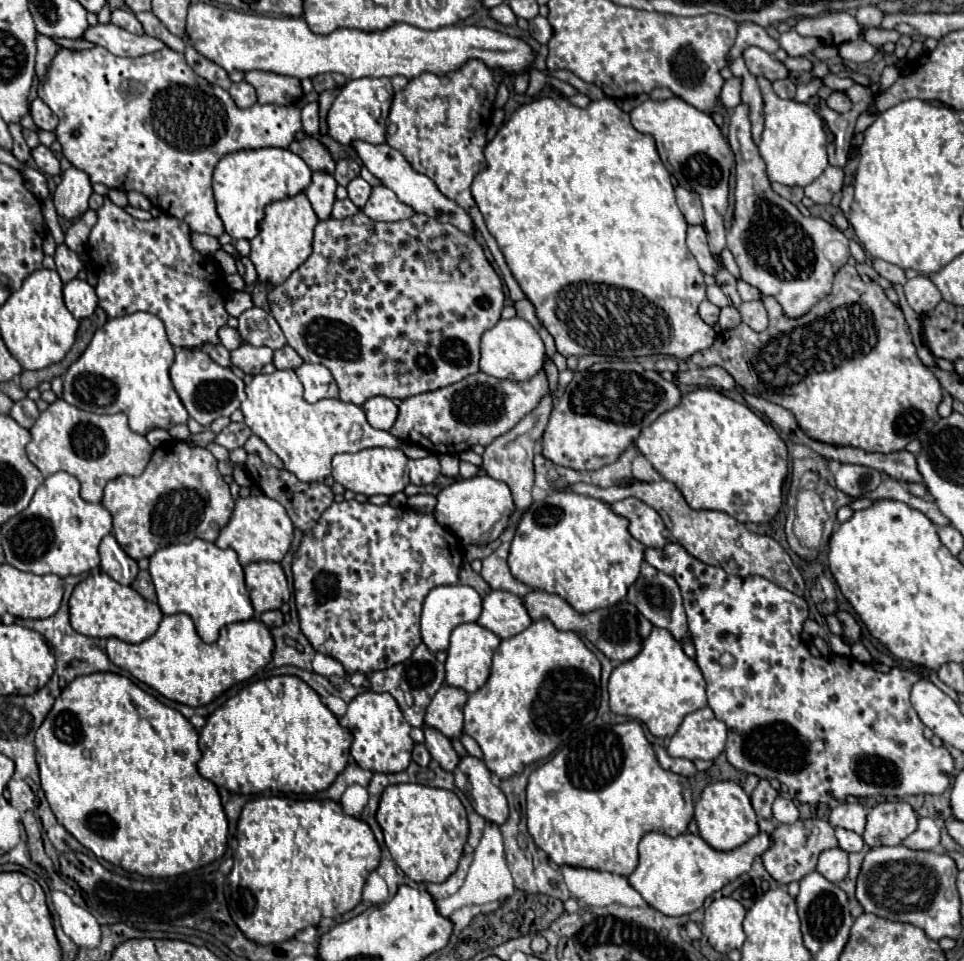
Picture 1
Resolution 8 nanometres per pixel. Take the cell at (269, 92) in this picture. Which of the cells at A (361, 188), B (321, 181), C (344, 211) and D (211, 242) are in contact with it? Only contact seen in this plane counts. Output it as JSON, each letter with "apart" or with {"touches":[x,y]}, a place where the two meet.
{"A":"apart","B":"apart","C":"apart","D":"apart"}

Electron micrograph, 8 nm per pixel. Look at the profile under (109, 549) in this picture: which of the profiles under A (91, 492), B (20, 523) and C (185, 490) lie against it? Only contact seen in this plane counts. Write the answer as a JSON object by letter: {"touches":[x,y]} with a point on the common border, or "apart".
{"A":"apart","B":{"touches":[98,548]},"C":{"touches":[122,548]}}

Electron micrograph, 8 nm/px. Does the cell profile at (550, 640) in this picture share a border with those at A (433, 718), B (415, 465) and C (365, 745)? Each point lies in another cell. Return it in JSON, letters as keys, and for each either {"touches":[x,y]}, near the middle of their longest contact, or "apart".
{"A":{"touches":[463,713]},"B":"apart","C":"apart"}

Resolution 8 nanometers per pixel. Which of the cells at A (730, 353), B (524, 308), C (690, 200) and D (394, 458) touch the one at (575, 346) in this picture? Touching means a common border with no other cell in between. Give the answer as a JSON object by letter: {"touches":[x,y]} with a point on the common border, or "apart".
{"A":{"touches":[703,350]},"B":{"touches":[534,310]},"C":{"touches":[679,208]},"D":"apart"}

